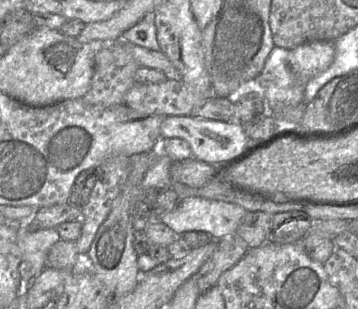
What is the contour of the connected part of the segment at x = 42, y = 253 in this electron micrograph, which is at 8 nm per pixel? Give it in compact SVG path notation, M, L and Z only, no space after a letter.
M17 228L17 243L22 260L34 268L34 279L46 268L47 253L60 240L55 228Z

